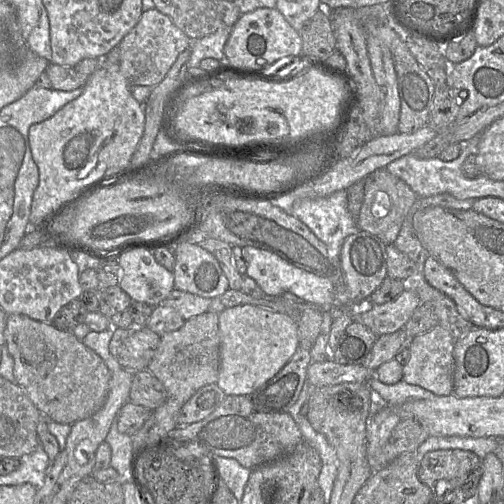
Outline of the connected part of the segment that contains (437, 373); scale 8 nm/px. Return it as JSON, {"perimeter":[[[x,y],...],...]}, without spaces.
{"perimeter":[[[437,325],[432,330],[409,341],[410,358],[403,366],[402,381],[424,388],[436,396],[448,396],[454,390],[454,343],[452,335]]]}

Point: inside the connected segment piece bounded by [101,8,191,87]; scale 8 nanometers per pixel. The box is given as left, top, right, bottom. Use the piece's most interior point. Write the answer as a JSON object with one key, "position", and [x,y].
{"position":[145,55]}

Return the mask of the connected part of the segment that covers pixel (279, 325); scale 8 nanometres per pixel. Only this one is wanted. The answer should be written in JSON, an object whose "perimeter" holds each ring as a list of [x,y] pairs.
{"perimeter":[[[254,305],[219,313],[220,374],[217,385],[227,396],[250,395],[272,379],[300,345],[298,323],[288,315]]]}

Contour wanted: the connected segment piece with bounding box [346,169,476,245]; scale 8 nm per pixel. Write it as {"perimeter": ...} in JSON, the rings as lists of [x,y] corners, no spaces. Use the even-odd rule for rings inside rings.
{"perimeter":[[[379,169],[346,189],[348,210],[360,231],[378,237],[386,245],[394,244],[402,223],[410,215],[411,207],[422,210],[427,207],[450,207],[470,210],[476,200],[460,200],[450,194],[420,198],[403,180],[391,174],[386,169]]]}

